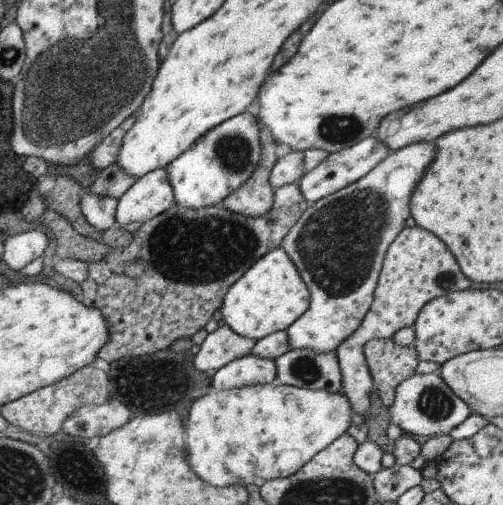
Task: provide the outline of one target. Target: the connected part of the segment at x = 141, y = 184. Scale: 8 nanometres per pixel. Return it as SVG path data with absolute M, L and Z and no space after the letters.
M156 168L136 179L118 199L116 226L144 223L175 204L165 168Z

